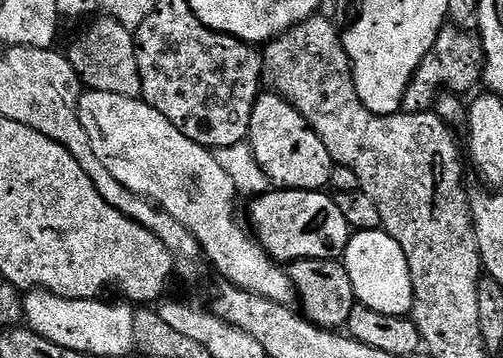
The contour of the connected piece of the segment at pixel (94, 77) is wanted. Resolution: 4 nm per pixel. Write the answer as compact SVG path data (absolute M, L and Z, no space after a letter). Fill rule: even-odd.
M98 16L91 22L94 23L68 49L70 63L78 73L83 87L96 92L112 92L125 98L139 97L142 92L140 64L136 60L131 27L120 24L109 16Z

